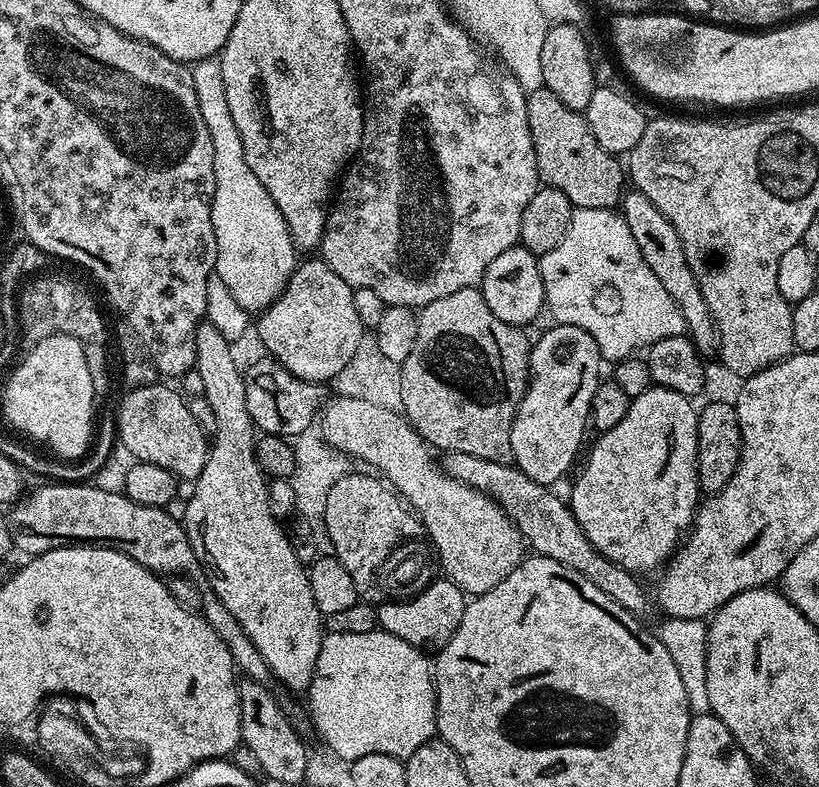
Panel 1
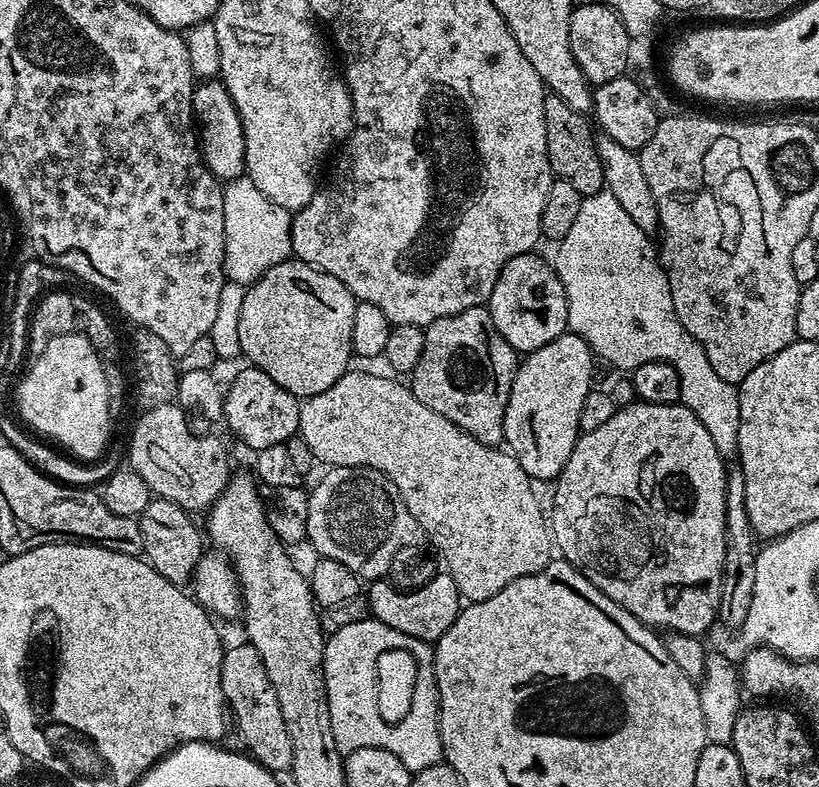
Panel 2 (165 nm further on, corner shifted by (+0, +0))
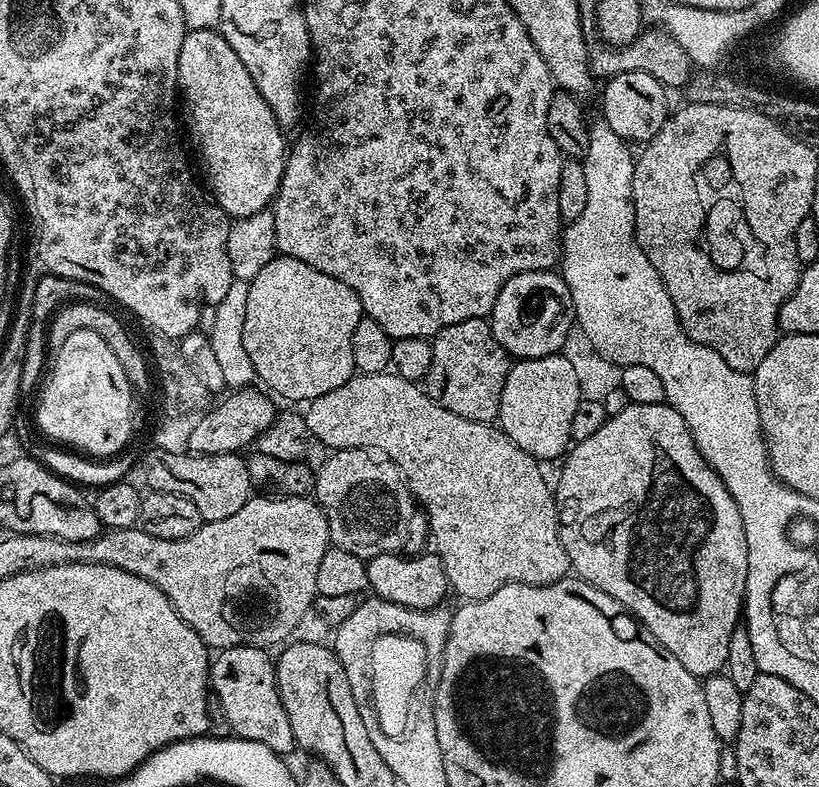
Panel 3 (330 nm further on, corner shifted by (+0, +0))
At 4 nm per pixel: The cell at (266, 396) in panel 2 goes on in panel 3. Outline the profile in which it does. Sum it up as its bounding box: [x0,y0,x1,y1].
[187,386,278,456]

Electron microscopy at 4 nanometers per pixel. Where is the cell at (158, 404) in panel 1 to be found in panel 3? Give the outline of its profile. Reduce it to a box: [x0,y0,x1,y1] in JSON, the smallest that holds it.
[144,450,253,521]

